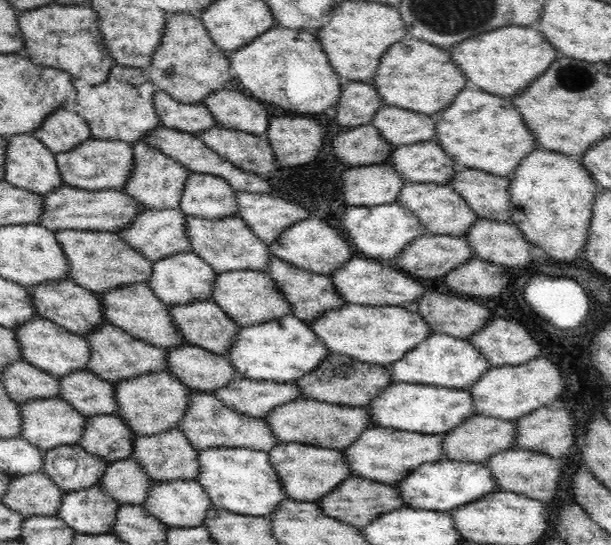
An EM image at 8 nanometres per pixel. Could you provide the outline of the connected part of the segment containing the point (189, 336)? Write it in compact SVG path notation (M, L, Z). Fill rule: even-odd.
M213 301L172 305L170 319L186 343L218 355L230 352L236 334L242 330Z

